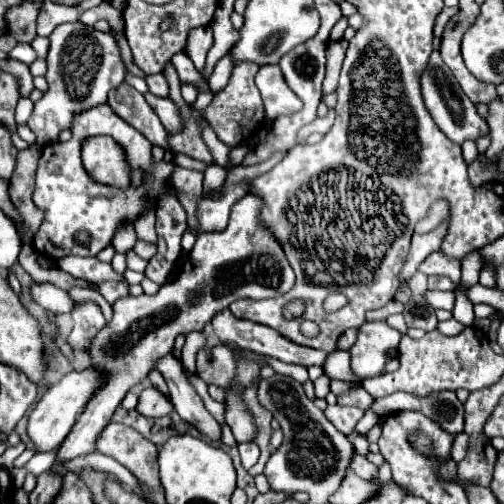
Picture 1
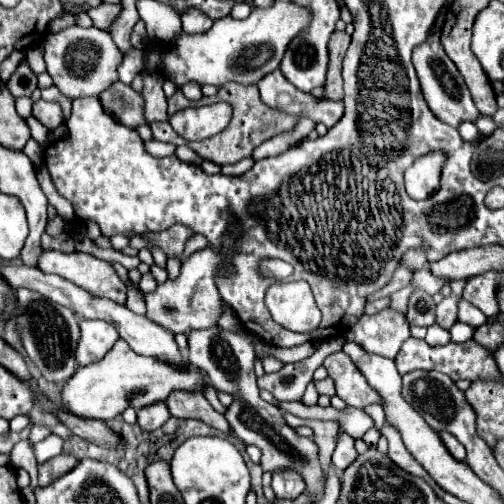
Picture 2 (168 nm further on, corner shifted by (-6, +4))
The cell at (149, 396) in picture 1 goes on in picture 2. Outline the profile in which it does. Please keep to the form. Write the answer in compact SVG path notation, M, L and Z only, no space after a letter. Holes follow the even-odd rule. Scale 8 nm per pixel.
M164 402L148 406L144 410L138 410L138 426L144 428L146 432L152 432L152 430L160 428L168 418L170 418L170 412L168 412Z

